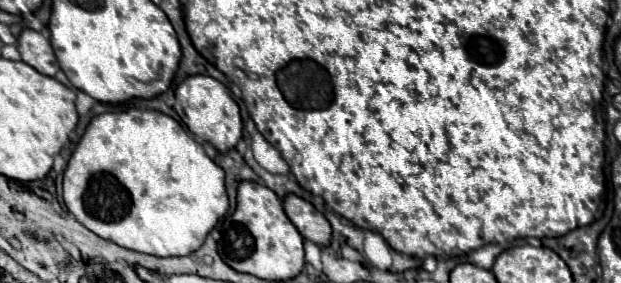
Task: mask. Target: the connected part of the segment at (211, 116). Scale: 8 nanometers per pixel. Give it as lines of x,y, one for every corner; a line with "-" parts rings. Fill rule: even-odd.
194,74
194,76
186,76
176,86
174,94
176,94
176,104
174,104
176,114
196,138
210,142
212,146
216,146
218,152
228,152
238,144
238,140
242,138
240,110
238,104
230,98
230,92
222,82
214,80
212,76

